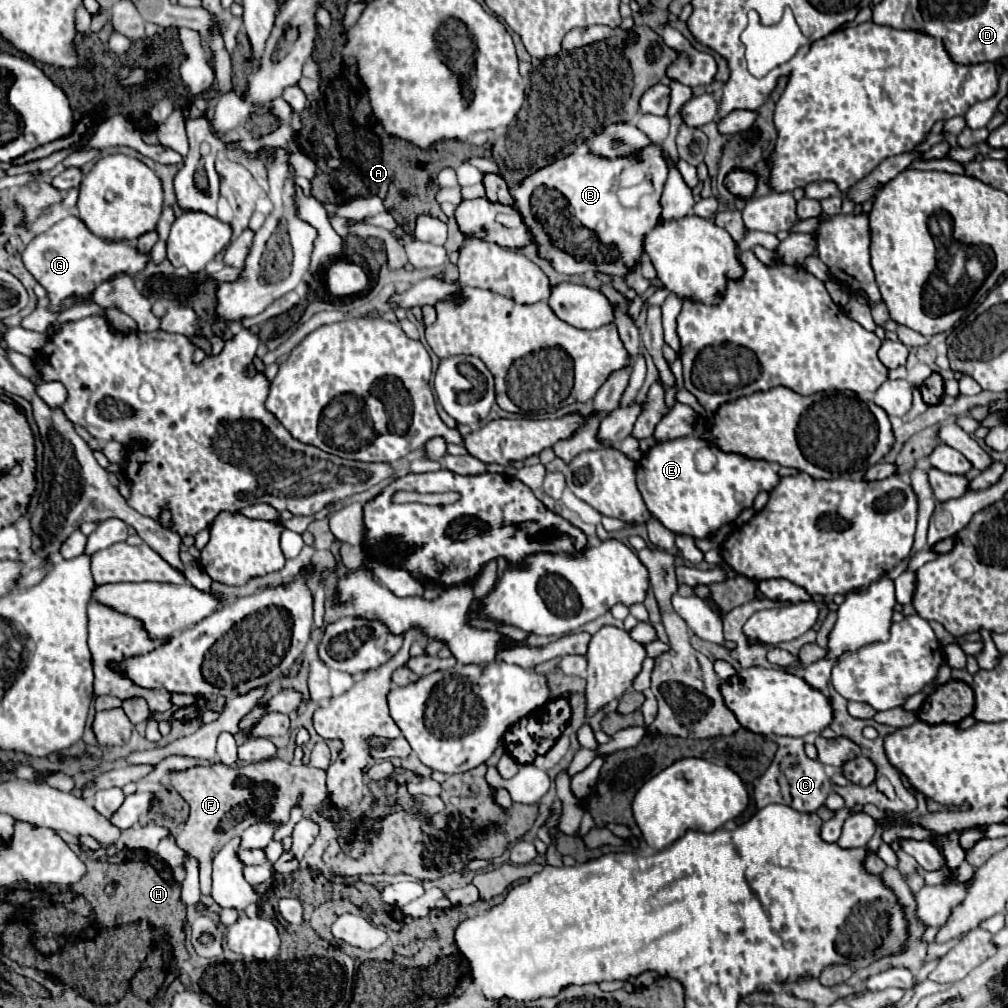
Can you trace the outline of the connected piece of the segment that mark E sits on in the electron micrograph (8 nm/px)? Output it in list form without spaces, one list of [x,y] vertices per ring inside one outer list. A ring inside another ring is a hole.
[[[686,436],[660,442],[650,448],[636,466],[638,490],[652,512],[670,532],[684,534],[694,540],[704,540],[716,534],[724,524],[730,524],[746,508],[752,508],[758,492],[772,492],[780,476],[766,460],[750,460],[738,454],[716,450],[716,466],[712,472],[698,472],[694,456],[706,442],[700,436]]]

